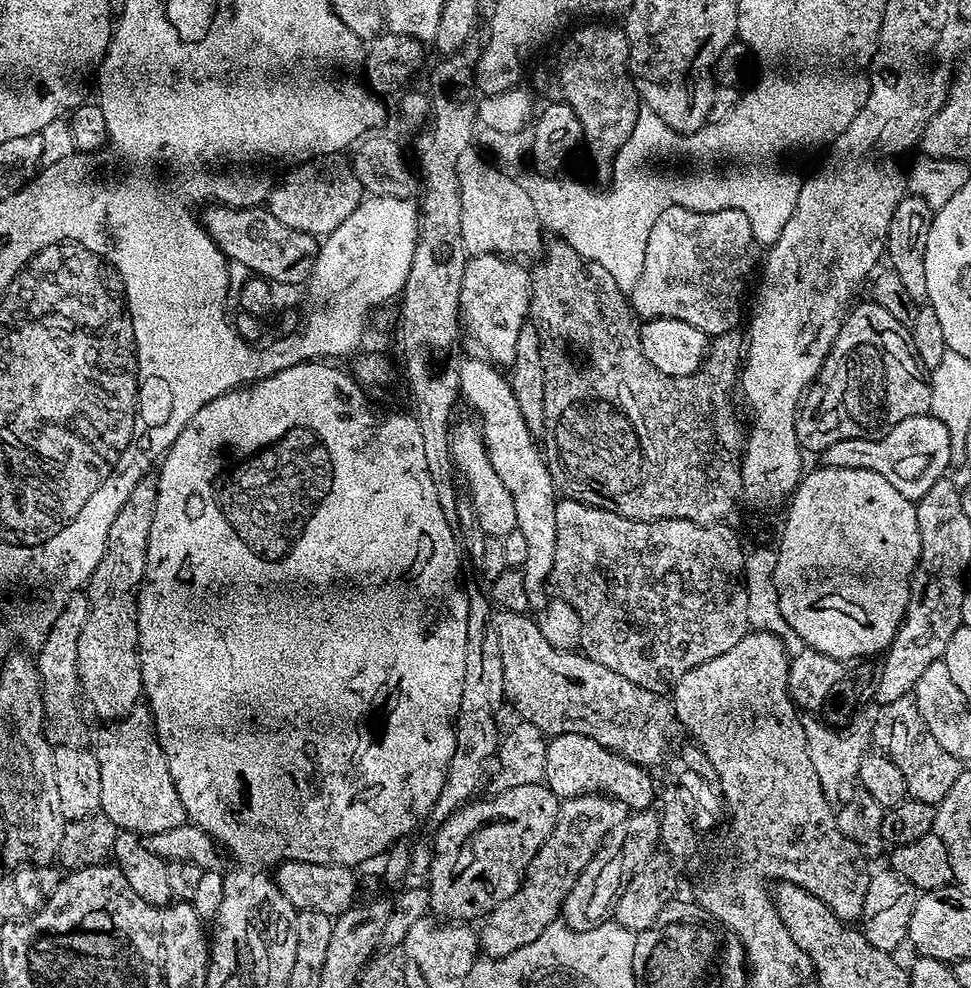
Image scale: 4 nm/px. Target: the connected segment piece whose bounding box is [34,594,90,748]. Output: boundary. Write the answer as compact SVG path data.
M73 594L69 596L67 604L64 605L64 609L58 614L54 626L48 631L48 636L38 649L40 657L35 657L34 660L36 670L39 672L42 681L44 711L47 716L47 731L57 745L65 744L66 746L74 746L75 748L85 747L90 740L90 732L88 736L88 724L84 721L84 712L76 705L78 692L76 647L78 646L78 634L82 630L87 617L87 595Z

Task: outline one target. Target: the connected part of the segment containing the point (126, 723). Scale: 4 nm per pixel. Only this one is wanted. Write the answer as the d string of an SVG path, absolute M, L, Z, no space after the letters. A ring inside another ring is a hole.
M137 706L120 720L114 720L103 725L100 733L95 733L94 751L98 762L98 775L102 777L102 798L99 811L103 812L110 822L116 824L120 830L136 830L139 824L156 824L152 826L171 826L185 823L186 817L182 798L178 798L176 784L170 778L168 760L160 746L160 739L156 736L156 729L152 723L152 713L147 707Z

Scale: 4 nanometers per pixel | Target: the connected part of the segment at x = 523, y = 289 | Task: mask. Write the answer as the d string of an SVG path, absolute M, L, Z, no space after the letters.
M484 250L473 255L462 274L462 290L460 291L460 314L463 327L481 344L483 355L500 366L511 366L518 346L518 330L530 316L530 272L526 267L515 264L512 260L503 260L495 251Z

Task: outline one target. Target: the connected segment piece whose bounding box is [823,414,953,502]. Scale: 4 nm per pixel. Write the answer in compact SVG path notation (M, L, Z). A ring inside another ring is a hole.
M931 414L906 418L887 429L879 438L858 435L831 441L823 452L823 463L829 468L869 468L894 478L898 490L902 490L902 494L913 502L920 500L922 494L926 494L926 490L930 490L930 486L947 473L944 471L948 464L953 463L950 434L946 434L946 426Z

